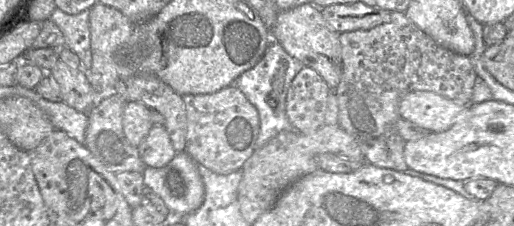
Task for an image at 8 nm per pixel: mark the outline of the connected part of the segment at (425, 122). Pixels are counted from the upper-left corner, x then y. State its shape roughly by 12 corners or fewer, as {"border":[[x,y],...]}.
{"border":[[412,91],[399,114],[429,132],[448,130],[468,105]]}

